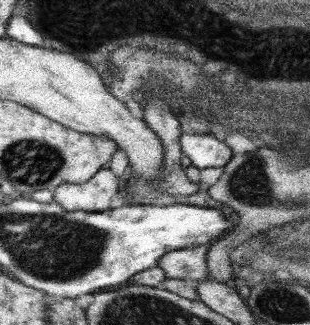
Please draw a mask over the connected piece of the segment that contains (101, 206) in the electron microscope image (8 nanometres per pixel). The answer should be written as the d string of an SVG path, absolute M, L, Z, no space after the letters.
M103 167L85 183L62 183L52 189L52 201L58 203L65 212L100 212L109 209L111 197L117 193L119 178Z

